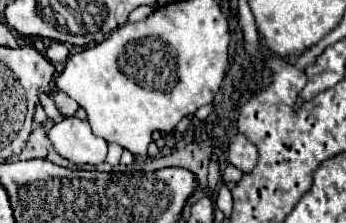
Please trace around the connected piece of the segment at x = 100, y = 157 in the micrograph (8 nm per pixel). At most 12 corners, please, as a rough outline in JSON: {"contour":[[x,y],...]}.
{"contour":[[66,117],[48,133],[76,165],[106,159],[106,141],[88,121]]}

